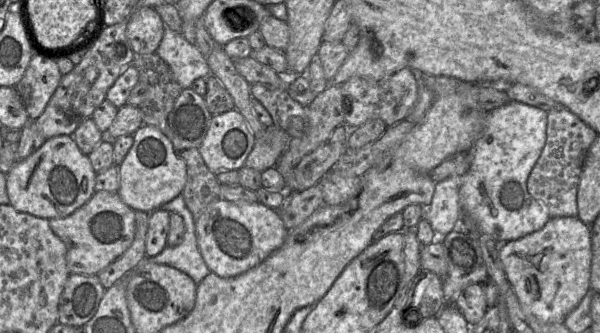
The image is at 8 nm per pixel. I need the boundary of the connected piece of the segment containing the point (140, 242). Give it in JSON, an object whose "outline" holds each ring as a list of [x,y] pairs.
{"outline":[[[135,211],[135,235],[131,245],[121,256],[97,274],[105,289],[126,277],[145,259],[149,214]]]}

